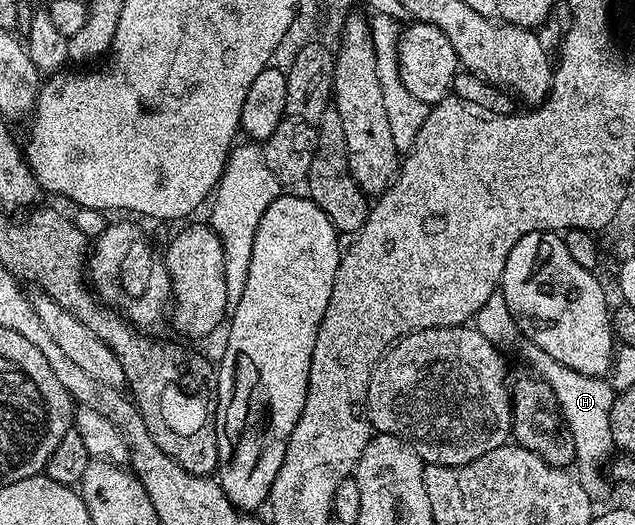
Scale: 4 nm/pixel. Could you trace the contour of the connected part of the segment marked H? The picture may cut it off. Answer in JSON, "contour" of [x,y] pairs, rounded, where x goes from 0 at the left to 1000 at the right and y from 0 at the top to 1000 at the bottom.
{"contour":[[[822,650],[817,667],[822,682],[833,693],[831,701],[849,722],[860,728],[877,754],[879,770],[883,773],[885,792],[902,827],[906,857],[906,903],[917,922],[917,931],[932,949],[943,956],[956,941],[957,912],[946,903],[946,884],[957,872],[961,861],[967,859],[964,842],[962,785],[964,768],[970,758],[965,735],[948,718],[924,716],[912,707],[896,703],[888,691],[877,690],[836,650]]]}

